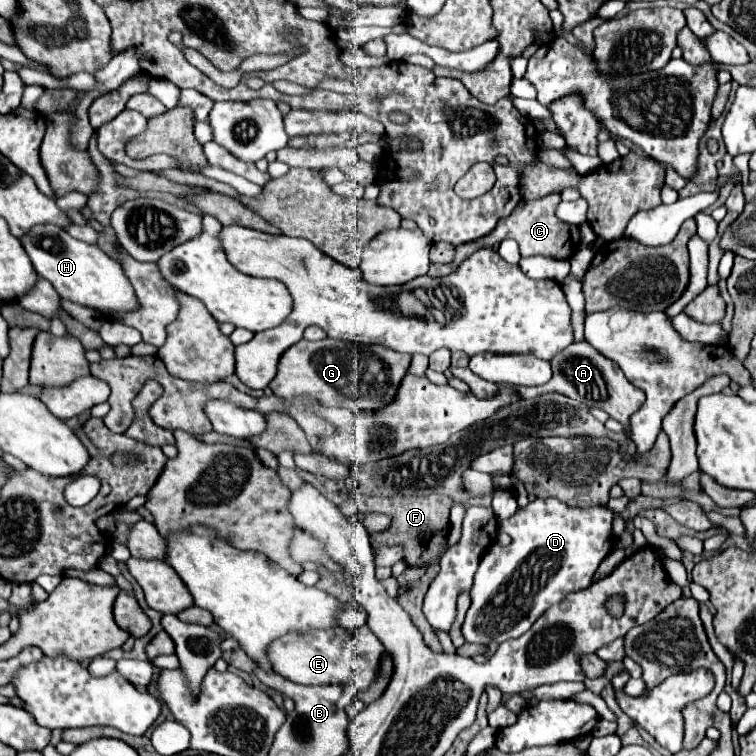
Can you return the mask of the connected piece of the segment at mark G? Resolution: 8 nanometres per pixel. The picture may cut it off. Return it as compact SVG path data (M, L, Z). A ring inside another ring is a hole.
M322 339L322 341L298 341L288 347L278 359L278 373L270 383L274 395L288 401L290 415L298 421L298 425L306 431L308 441L318 435L332 433L332 427L320 419L318 415L304 409L300 403L302 395L310 395L322 405L330 407L346 407L352 411L378 409L392 401L406 369L410 365L410 357L402 353L394 353L380 345L354 345L338 339Z

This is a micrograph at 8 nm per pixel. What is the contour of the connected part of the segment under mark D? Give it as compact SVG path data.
M554 497L536 499L524 509L518 509L510 519L500 521L500 531L508 533L512 543L506 547L492 545L482 557L474 575L474 585L470 591L472 605L462 625L464 639L470 643L504 643L508 639L520 637L548 607L560 603L568 593L588 589L598 565L614 551L612 511L606 505L568 507Z

